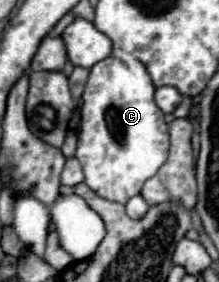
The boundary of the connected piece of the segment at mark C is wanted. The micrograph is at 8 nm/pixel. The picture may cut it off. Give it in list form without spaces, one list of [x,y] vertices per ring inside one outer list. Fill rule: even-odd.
[[[106,57],[90,69],[86,89],[82,95],[82,131],[78,135],[76,159],[84,169],[84,183],[104,199],[126,205],[130,197],[138,195],[146,179],[154,177],[162,163],[168,159],[168,125],[164,113],[154,103],[154,85],[140,61],[130,65]]]

